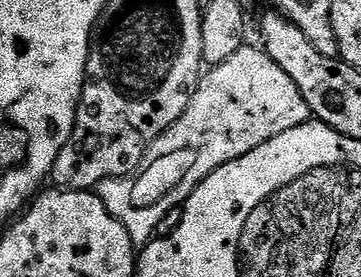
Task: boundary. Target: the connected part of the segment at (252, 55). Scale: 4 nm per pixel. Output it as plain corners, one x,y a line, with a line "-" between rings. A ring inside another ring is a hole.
246,46
235,50
227,62
212,65
202,75
197,86
197,93
191,98
187,110
168,130
154,142
143,158
140,171
132,176
120,176
105,180
98,184
97,196
107,206
107,210
131,234
131,242
135,246
144,246
158,235
157,227
176,213
189,199
189,195
200,186
206,178
219,166
231,162
235,158
243,158
251,150
263,146
271,138
283,134
287,130
295,130
295,126
308,124
311,113
303,94
299,94
299,86
275,66
273,59
260,47

